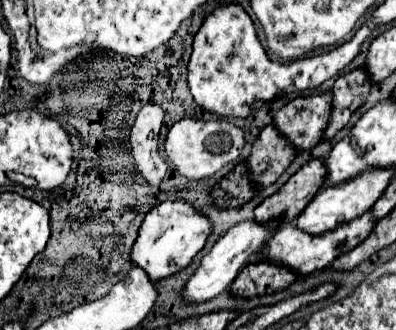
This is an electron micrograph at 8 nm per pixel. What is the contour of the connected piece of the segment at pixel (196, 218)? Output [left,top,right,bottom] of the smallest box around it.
[130,202,210,280]

